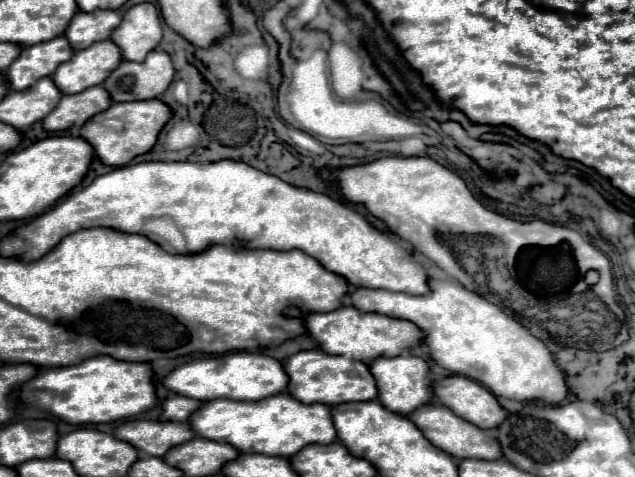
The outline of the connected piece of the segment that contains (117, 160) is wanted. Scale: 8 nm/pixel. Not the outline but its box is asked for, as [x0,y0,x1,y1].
[80,99,174,167]

